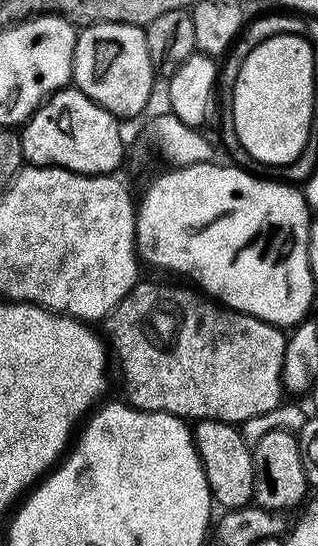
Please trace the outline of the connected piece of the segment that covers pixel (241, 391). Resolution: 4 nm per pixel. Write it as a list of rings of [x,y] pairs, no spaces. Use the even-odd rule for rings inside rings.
[[[137,280],[136,286],[118,303],[118,307],[106,318],[108,333],[106,341],[110,346],[113,358],[120,360],[120,377],[124,380],[123,400],[133,409],[141,409],[147,413],[169,413],[175,417],[198,421],[226,421],[229,423],[242,423],[246,419],[254,419],[254,415],[266,415],[266,411],[274,411],[285,400],[286,390],[282,383],[282,355],[286,333],[281,326],[271,325],[254,315],[246,315],[237,309],[229,309],[227,305],[197,291],[195,288],[183,289],[180,285],[159,285],[156,281]]]

